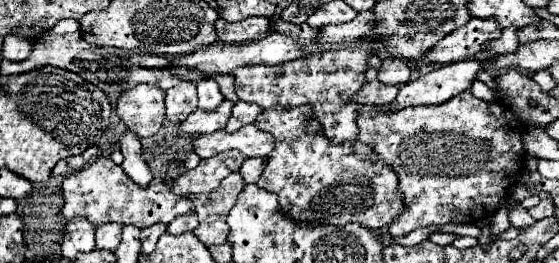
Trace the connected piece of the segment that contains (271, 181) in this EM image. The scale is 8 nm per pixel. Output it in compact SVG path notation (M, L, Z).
M280 106L274 110L264 110L258 116L256 126L270 132L276 140L276 148L268 156L266 170L262 172L258 186L265 190L277 193L280 210L286 218L292 218L294 222L306 222L312 226L324 226L324 224L350 224L358 222L366 230L378 230L392 222L402 210L402 194L398 192L398 178L390 170L390 166L382 164L382 160L370 150L370 146L362 142L346 142L342 146L334 146L324 134L306 134L302 122L312 116L310 106L290 108L282 110Z

